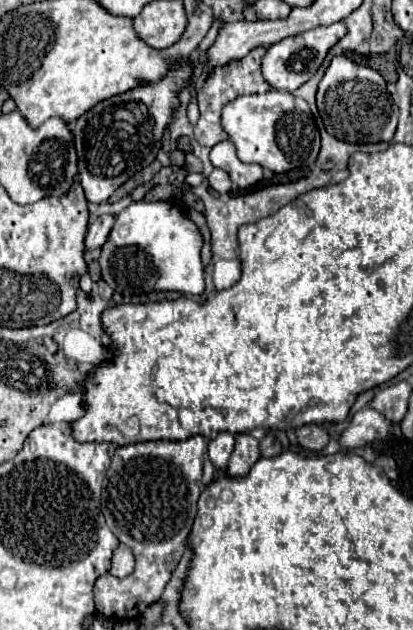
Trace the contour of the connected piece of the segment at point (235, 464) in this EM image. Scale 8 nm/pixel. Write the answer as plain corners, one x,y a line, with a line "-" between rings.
238,434
236,448
232,452
228,474
230,476
246,476
250,466
260,458
260,440
252,434

